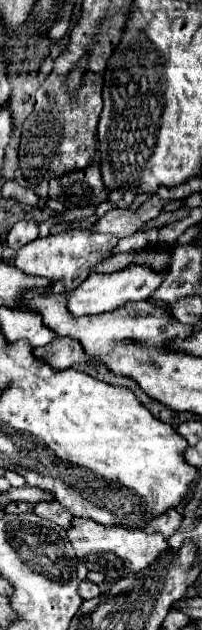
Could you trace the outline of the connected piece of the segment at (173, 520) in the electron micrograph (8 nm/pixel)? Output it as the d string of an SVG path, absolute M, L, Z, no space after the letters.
M171 509L171 511L167 511L163 517L157 517L155 521L151 521L149 529L151 529L151 531L159 531L159 533L163 533L165 539L169 539L169 537L179 529L181 521L183 521L181 513L175 511L175 509Z

